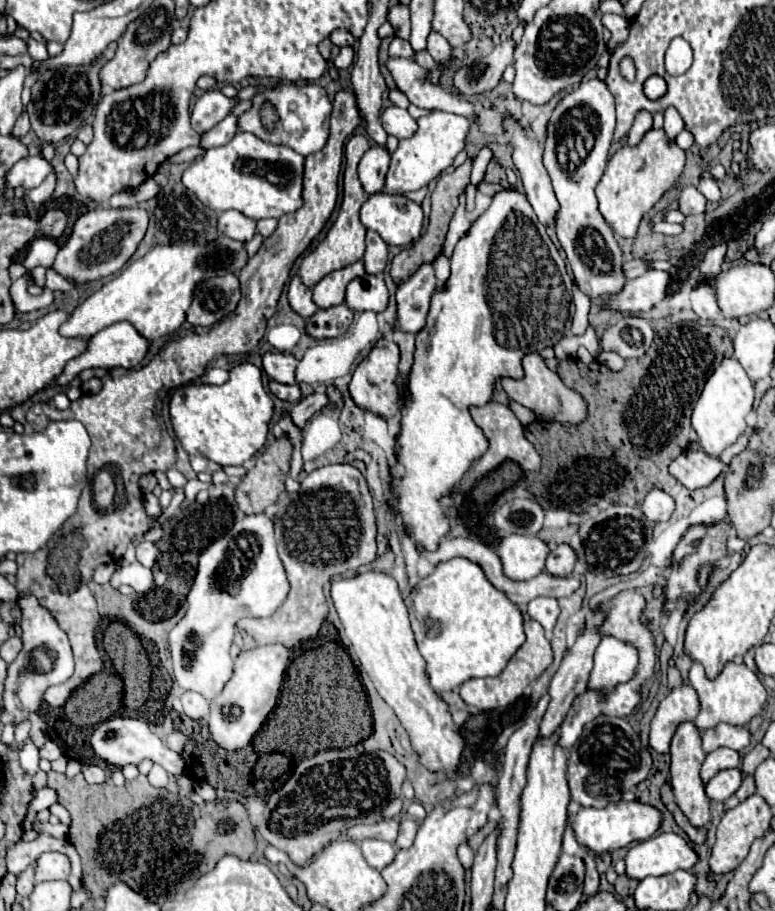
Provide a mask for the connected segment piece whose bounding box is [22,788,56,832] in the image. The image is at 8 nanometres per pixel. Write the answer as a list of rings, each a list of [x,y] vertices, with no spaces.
[[[42,788],[42,790],[38,790],[38,794],[36,794],[36,798],[30,802],[30,806],[28,806],[28,814],[26,814],[24,822],[22,822],[24,832],[30,832],[30,830],[32,830],[32,820],[34,820],[34,816],[36,816],[40,810],[52,806],[54,802],[56,802],[56,792],[54,792],[54,790],[50,790],[50,788]]]

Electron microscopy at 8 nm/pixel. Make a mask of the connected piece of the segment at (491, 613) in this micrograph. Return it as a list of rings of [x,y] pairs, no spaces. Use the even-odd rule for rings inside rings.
[[[452,558],[440,562],[436,570],[430,576],[426,576],[404,602],[410,612],[410,622],[418,650],[426,660],[426,672],[430,676],[430,684],[436,692],[454,690],[468,678],[498,676],[506,668],[514,652],[524,644],[526,638],[522,624],[524,620],[518,606],[510,602],[510,598],[502,590],[494,588],[490,580],[486,580],[486,574],[478,564],[466,558]]]

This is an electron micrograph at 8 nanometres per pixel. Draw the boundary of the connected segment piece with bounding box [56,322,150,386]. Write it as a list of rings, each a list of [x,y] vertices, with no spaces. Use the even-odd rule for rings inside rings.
[[[128,322],[112,324],[88,340],[86,350],[66,364],[64,372],[56,378],[56,384],[64,386],[64,384],[72,382],[86,368],[136,368],[142,362],[142,358],[146,356],[148,346],[150,346],[150,342],[146,338],[142,338],[132,324],[128,324]]]

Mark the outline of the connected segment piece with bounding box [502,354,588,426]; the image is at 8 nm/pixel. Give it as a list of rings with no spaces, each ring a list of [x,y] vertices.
[[[526,354],[522,360],[524,366],[524,378],[520,380],[512,380],[512,378],[504,378],[502,386],[506,390],[506,394],[510,396],[510,400],[530,408],[536,418],[546,420],[546,422],[558,422],[558,424],[568,424],[568,426],[578,426],[586,420],[588,416],[588,408],[586,408],[586,400],[574,392],[572,388],[568,388],[560,376],[556,372],[552,372],[544,358],[540,354]]]

